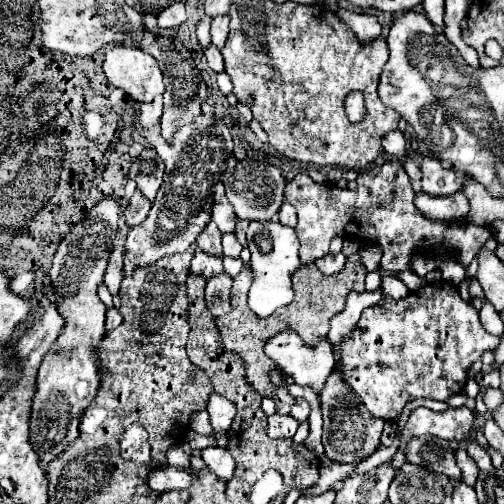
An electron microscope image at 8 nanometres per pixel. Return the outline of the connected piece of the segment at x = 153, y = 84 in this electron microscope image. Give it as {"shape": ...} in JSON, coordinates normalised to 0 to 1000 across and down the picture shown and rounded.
{"shape":[[[230,87],[210,99],[206,147],[262,198],[302,202],[310,190],[325,187],[321,143],[310,115],[282,103],[274,91]]]}

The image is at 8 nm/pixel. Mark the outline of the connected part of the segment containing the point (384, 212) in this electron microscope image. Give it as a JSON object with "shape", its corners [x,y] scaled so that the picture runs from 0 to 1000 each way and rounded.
{"shape":[[[762,317],[750,329],[710,345],[706,377],[679,377],[667,365],[635,369],[611,345],[587,345],[579,361],[567,365],[563,397],[575,401],[591,421],[587,464],[595,472],[595,520],[603,528],[623,524],[631,512],[653,502],[655,476],[663,468],[710,468],[758,488],[762,508],[754,532],[766,540],[798,540],[813,532],[817,508],[829,500],[833,484],[849,476],[853,500],[873,504],[909,488],[909,516],[925,532],[944,500],[976,468],[968,448],[944,448],[925,433],[905,440],[857,440],[821,409],[821,377],[813,353],[790,317]]]}

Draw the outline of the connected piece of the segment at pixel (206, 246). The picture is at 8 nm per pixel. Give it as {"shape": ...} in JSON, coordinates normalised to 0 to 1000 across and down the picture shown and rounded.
{"shape":[[[421,437],[409,444],[401,464],[393,468],[389,484],[417,508],[440,508],[440,460],[433,456],[429,444],[421,444]]]}

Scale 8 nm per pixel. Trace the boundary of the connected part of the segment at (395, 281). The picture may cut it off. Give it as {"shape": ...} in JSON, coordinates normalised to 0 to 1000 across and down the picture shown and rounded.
{"shape":[[[766,544],[758,552],[758,579],[762,579],[762,587],[778,587],[786,595],[798,595],[813,583],[810,567],[786,544]]]}

